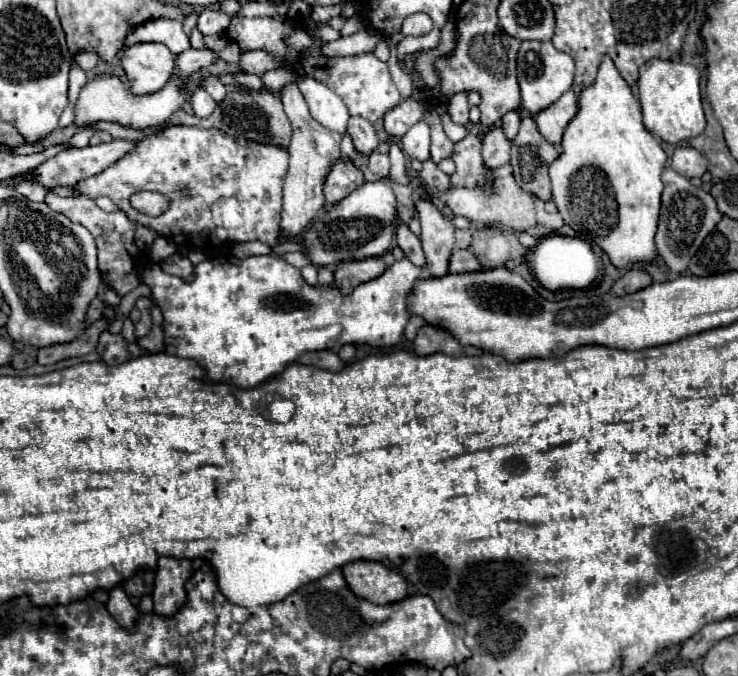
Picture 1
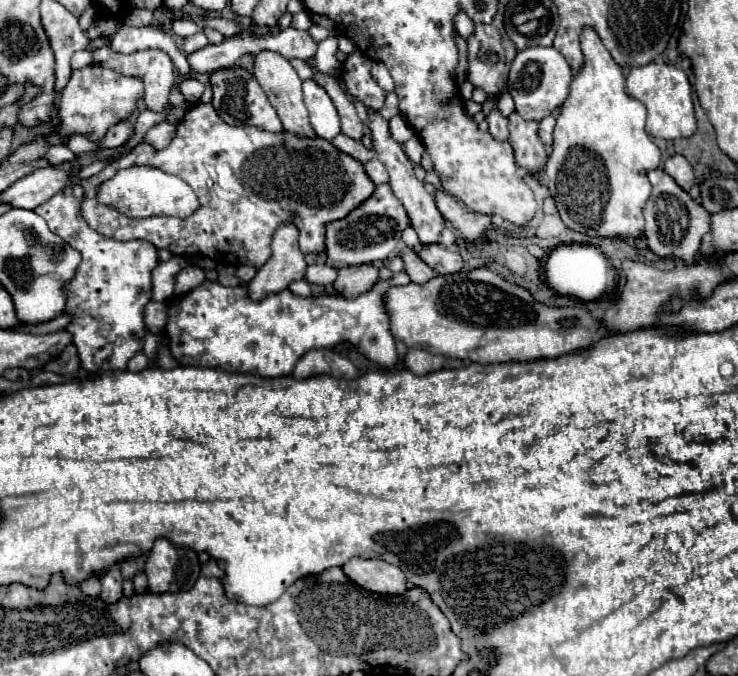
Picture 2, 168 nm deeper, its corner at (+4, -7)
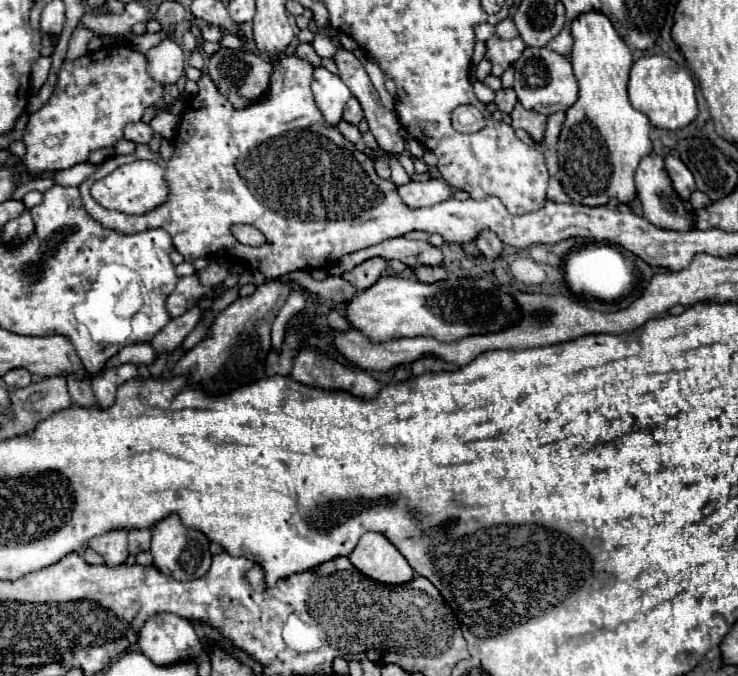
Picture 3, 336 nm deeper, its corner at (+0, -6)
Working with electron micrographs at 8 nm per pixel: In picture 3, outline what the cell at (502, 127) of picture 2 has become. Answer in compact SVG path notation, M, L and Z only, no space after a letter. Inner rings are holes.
M500 89L500 91L496 91L496 99L494 99L494 103L496 103L498 111L502 111L502 113L510 113L510 111L514 109L516 101L518 101L518 99L516 99L514 89Z

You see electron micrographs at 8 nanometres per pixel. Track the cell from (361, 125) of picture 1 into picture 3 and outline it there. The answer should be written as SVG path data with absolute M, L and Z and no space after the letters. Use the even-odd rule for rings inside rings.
M350 97L350 101L346 103L346 107L344 107L344 115L342 115L342 119L344 121L348 121L348 123L352 123L352 125L358 125L360 121L362 121L362 107L360 107L360 103L358 103L358 99L356 97Z

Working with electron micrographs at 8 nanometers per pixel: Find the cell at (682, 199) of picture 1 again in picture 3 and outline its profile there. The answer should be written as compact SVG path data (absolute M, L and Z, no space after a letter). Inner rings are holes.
M656 153L644 157L636 169L636 189L638 189L638 199L644 207L644 219L650 221L652 225L660 227L660 229L668 229L668 231L690 231L694 229L694 223L690 219L690 209L688 209L688 201L684 201L672 187L670 175L666 171L664 159Z

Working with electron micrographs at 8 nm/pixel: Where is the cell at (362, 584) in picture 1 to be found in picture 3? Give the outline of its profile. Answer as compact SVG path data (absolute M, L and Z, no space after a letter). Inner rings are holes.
M366 533L350 553L350 563L366 577L386 585L402 585L414 579L408 561L380 533Z

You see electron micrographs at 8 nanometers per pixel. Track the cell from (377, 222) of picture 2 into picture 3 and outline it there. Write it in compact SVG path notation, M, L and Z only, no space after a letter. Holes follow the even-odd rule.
M432 179L428 183L410 181L406 185L398 185L398 193L406 207L422 209L422 207L432 207L436 203L446 201L452 195L452 189L444 181Z

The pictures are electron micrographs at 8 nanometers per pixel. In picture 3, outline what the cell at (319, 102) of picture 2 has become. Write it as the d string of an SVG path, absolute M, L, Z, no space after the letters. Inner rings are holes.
M318 67L314 69L312 93L314 93L316 107L320 109L326 123L338 125L342 119L342 109L346 101L352 97L350 89L342 83L342 79L338 75L332 75L324 67Z

